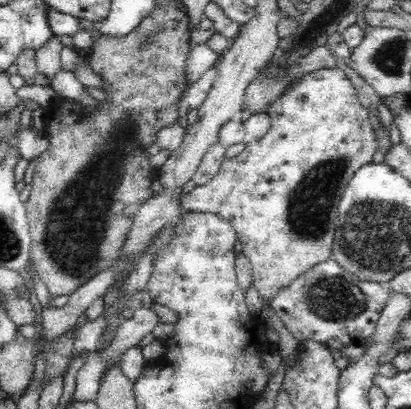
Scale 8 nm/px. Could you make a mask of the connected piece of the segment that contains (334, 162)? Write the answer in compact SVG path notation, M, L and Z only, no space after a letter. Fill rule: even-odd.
M337 66L335 68L318 69L313 73L306 74L304 80L299 85L296 85L291 91L275 100L270 110L267 110L267 113L271 118L269 131L263 137L250 141L240 155L227 159L215 177L212 177L211 182L203 186L197 186L190 194L183 195L182 205L187 212L213 213L215 216L220 216L233 225L239 243L243 245L242 255L249 260L252 267L253 286L263 299L263 303L267 302L270 307L279 296L279 293L289 288L295 279L301 277L303 273L307 273L311 267L315 267L318 263L327 261L332 257L333 237L335 237L338 226L337 209L339 201L355 171L361 165L367 165L367 163L373 161L373 154L378 144L369 122L367 109L357 99L355 88L347 76L345 76L345 72Z

